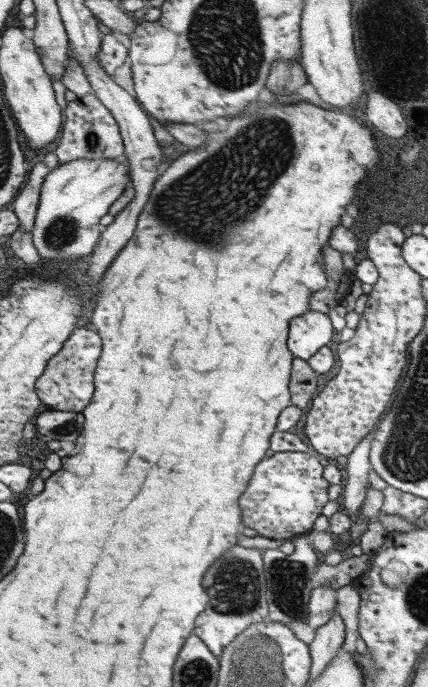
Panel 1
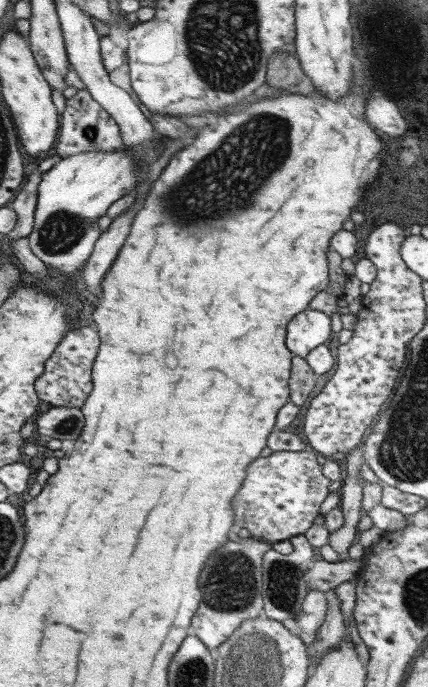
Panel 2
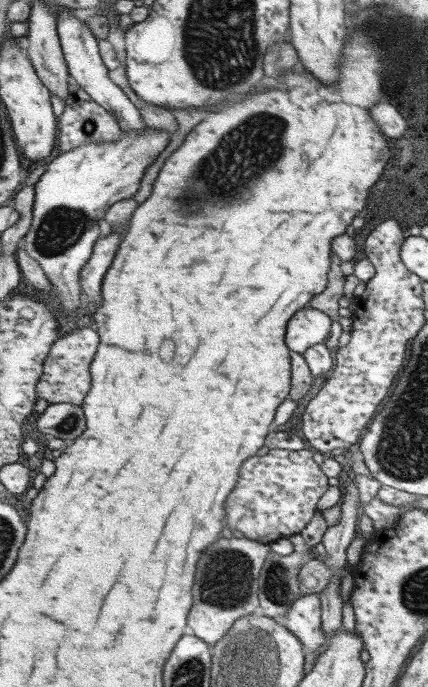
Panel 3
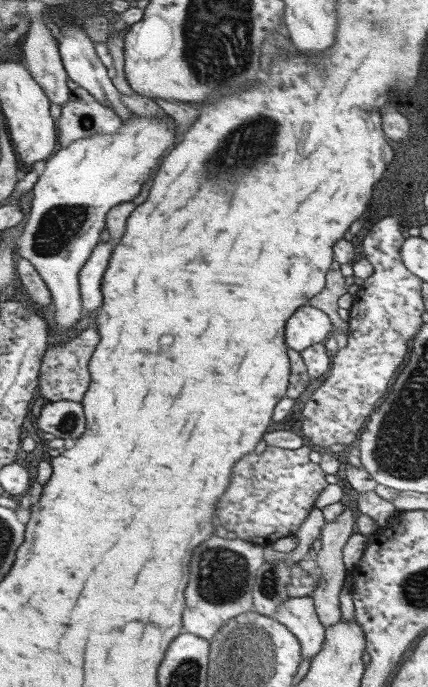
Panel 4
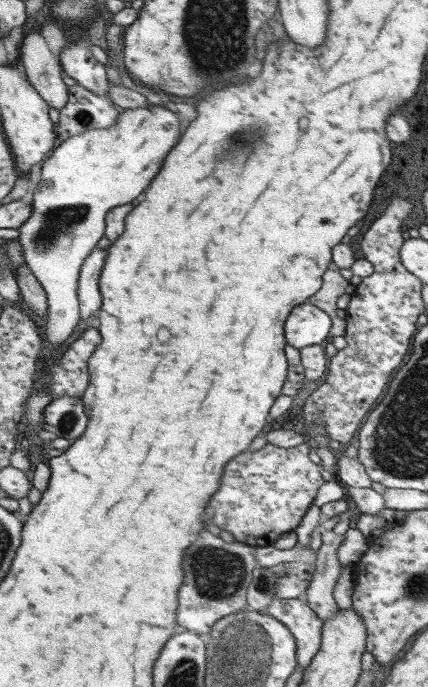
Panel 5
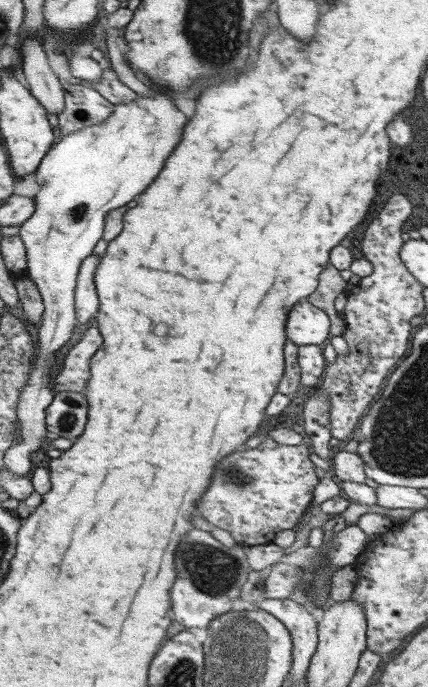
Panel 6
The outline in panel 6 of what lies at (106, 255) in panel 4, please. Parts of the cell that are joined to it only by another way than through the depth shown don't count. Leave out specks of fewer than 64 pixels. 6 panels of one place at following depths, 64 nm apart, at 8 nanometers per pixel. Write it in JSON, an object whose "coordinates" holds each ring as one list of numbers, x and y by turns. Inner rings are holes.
{"coordinates":[[93,254,82,264,78,276,78,288,76,291,76,305,78,308,79,324,87,324,97,312,99,312,99,294,95,288,95,274,101,256]]}

